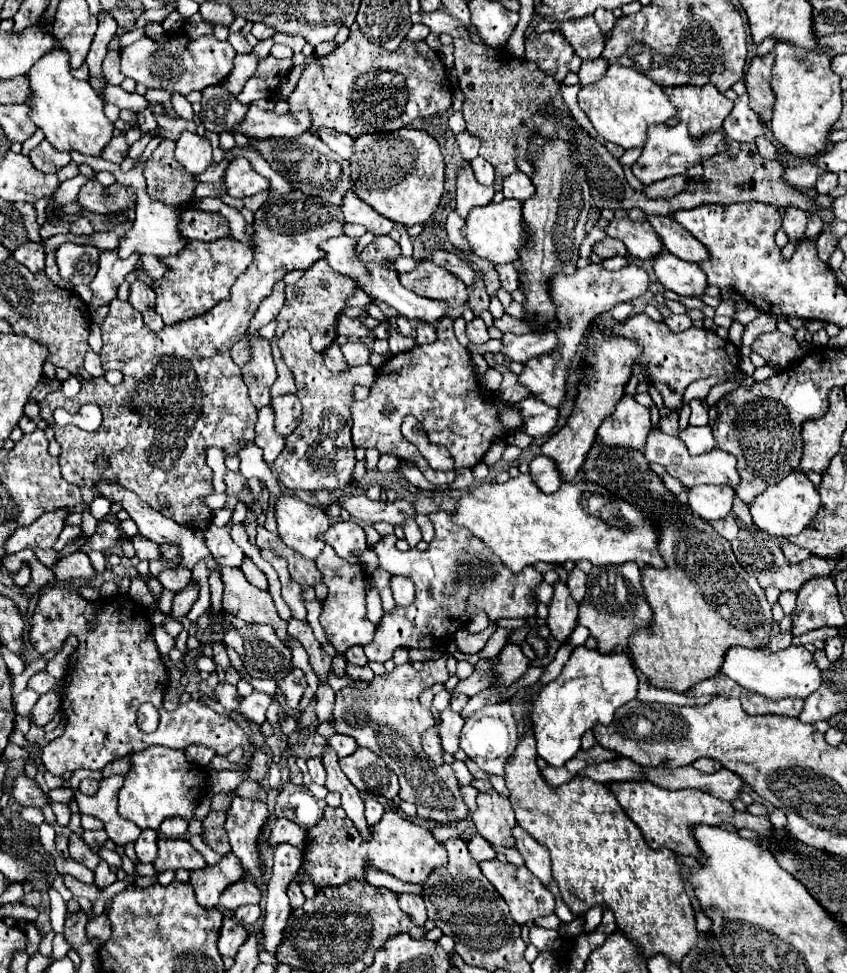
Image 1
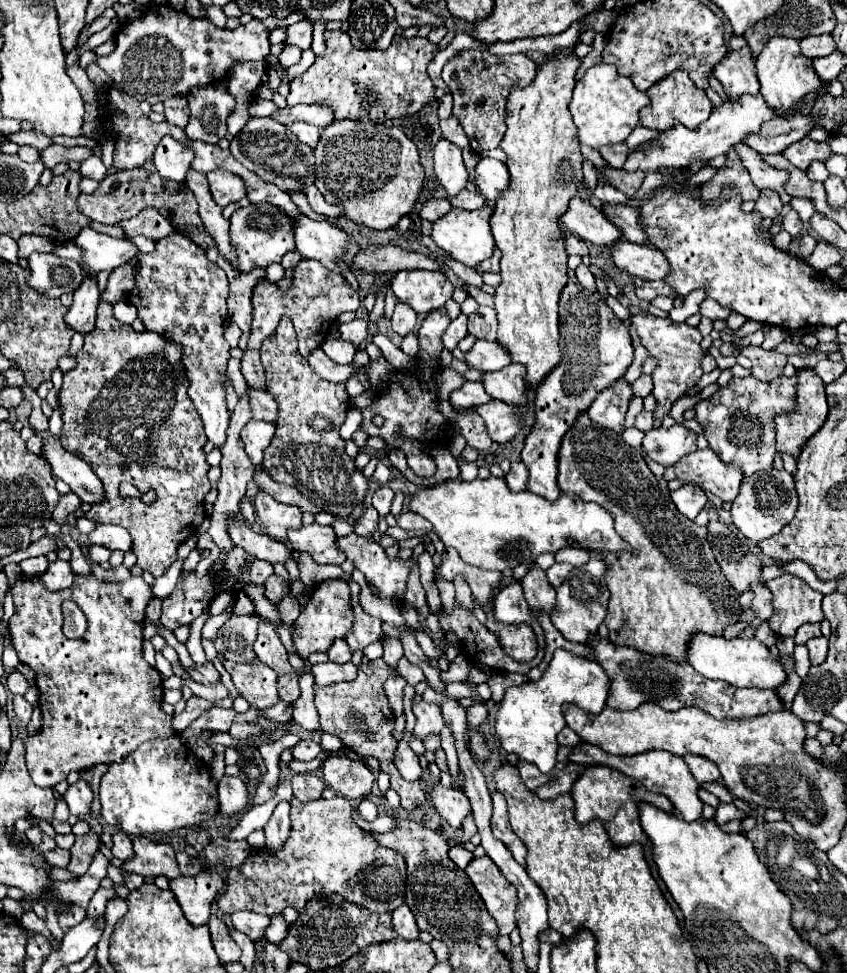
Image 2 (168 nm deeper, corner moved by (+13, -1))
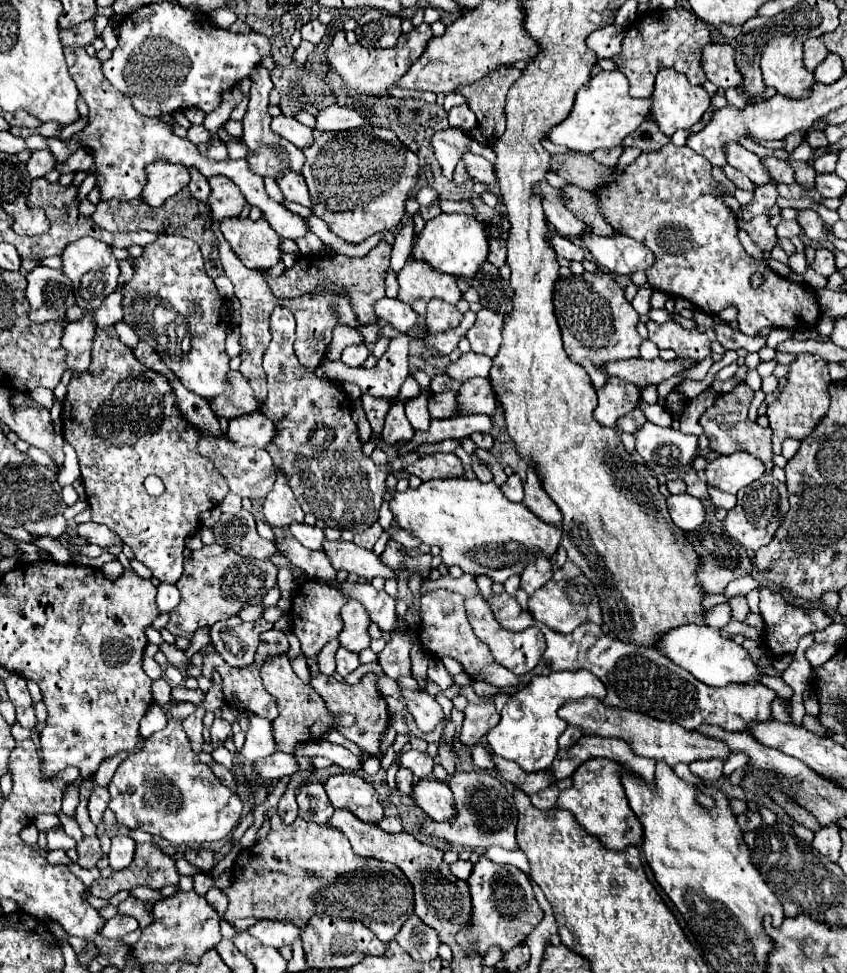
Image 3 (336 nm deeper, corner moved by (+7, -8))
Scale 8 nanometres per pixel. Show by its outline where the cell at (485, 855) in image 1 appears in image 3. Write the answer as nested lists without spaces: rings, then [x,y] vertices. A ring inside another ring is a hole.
[[[457,861],[457,863],[449,865],[449,871],[453,873],[453,877],[463,879],[463,881],[471,875],[471,869],[473,869],[473,865],[469,861]]]

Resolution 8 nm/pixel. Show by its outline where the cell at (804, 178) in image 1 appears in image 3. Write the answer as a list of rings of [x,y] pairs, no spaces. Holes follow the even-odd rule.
[[[727,143],[725,145],[725,155],[727,155],[727,163],[735,169],[739,169],[741,173],[745,173],[755,185],[765,185],[765,183],[771,183],[771,177],[769,173],[763,169],[761,165],[761,159],[743,149],[739,143]]]

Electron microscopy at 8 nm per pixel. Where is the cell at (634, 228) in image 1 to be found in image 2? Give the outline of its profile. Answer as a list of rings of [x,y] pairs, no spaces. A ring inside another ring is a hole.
[[[581,198],[571,200],[569,210],[561,216],[561,220],[567,230],[597,246],[613,246],[615,242],[623,240],[619,228],[615,228],[615,224],[611,224],[601,210],[593,208]]]

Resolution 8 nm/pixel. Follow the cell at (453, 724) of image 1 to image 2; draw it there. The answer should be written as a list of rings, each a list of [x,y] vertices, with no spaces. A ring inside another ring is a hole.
[[[419,702],[419,704],[413,706],[413,712],[417,716],[417,724],[415,724],[413,734],[419,740],[425,740],[429,734],[439,734],[443,730],[445,720],[443,720],[443,714],[441,714],[439,706],[427,704],[427,702]]]

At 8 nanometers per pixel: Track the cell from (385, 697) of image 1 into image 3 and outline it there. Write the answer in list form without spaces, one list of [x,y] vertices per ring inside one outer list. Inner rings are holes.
[[[317,673],[311,675],[311,687],[325,699],[329,711],[333,711],[335,715],[341,713],[351,713],[357,723],[345,731],[339,731],[345,739],[349,739],[351,743],[359,745],[365,753],[369,753],[371,757],[381,757],[379,753],[379,745],[381,745],[381,735],[387,731],[387,723],[389,723],[389,711],[387,711],[387,703],[385,699],[379,695],[379,691],[375,689],[375,675],[367,673],[363,675],[363,679],[357,685],[347,685],[345,681],[337,681],[333,675],[325,675],[325,673]]]

